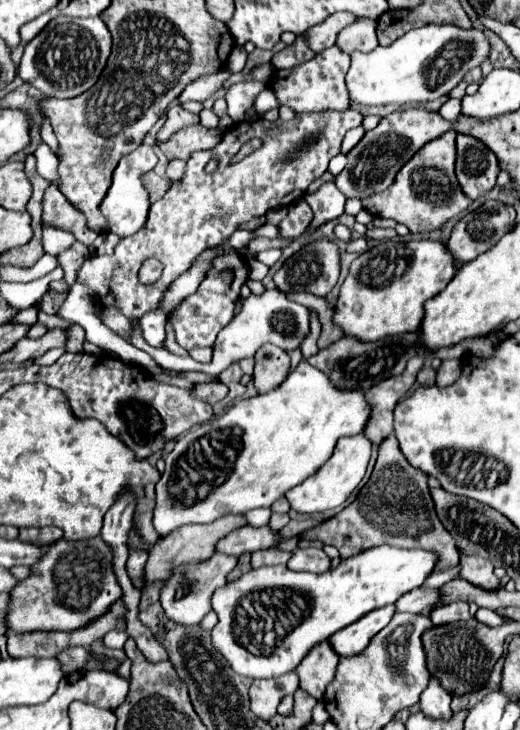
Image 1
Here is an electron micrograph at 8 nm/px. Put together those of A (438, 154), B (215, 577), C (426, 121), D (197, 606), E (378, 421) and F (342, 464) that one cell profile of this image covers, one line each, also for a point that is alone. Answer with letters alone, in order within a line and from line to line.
A
B D
C
E
F

